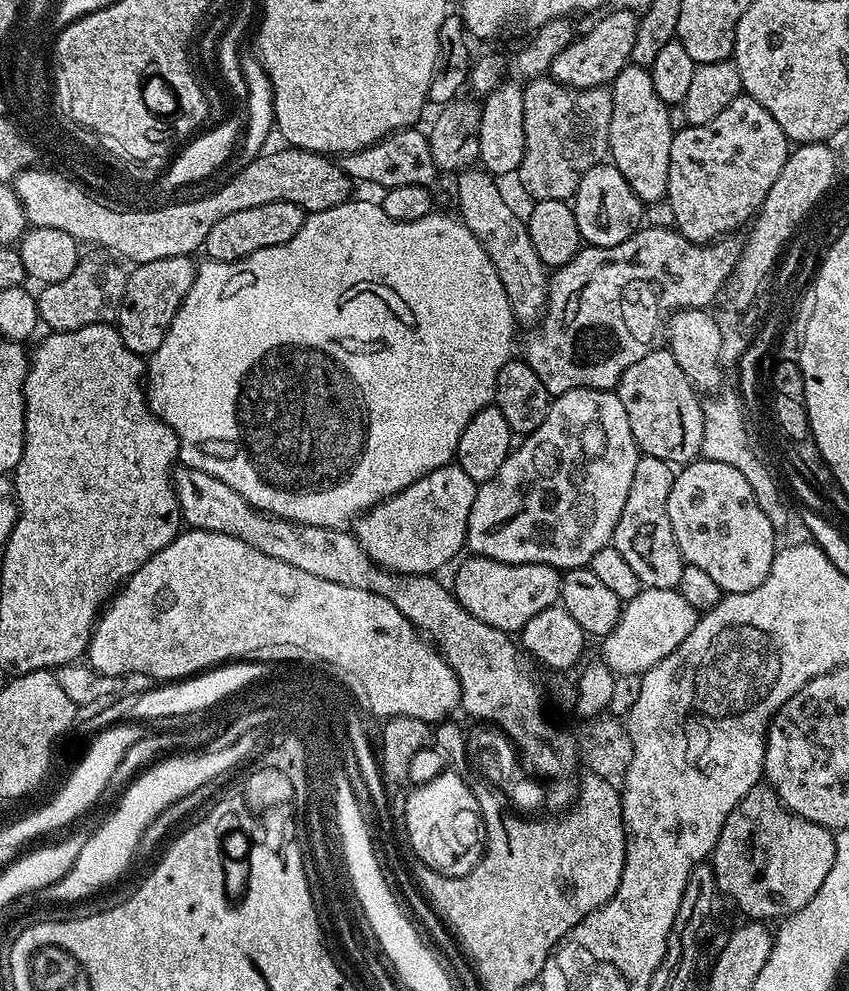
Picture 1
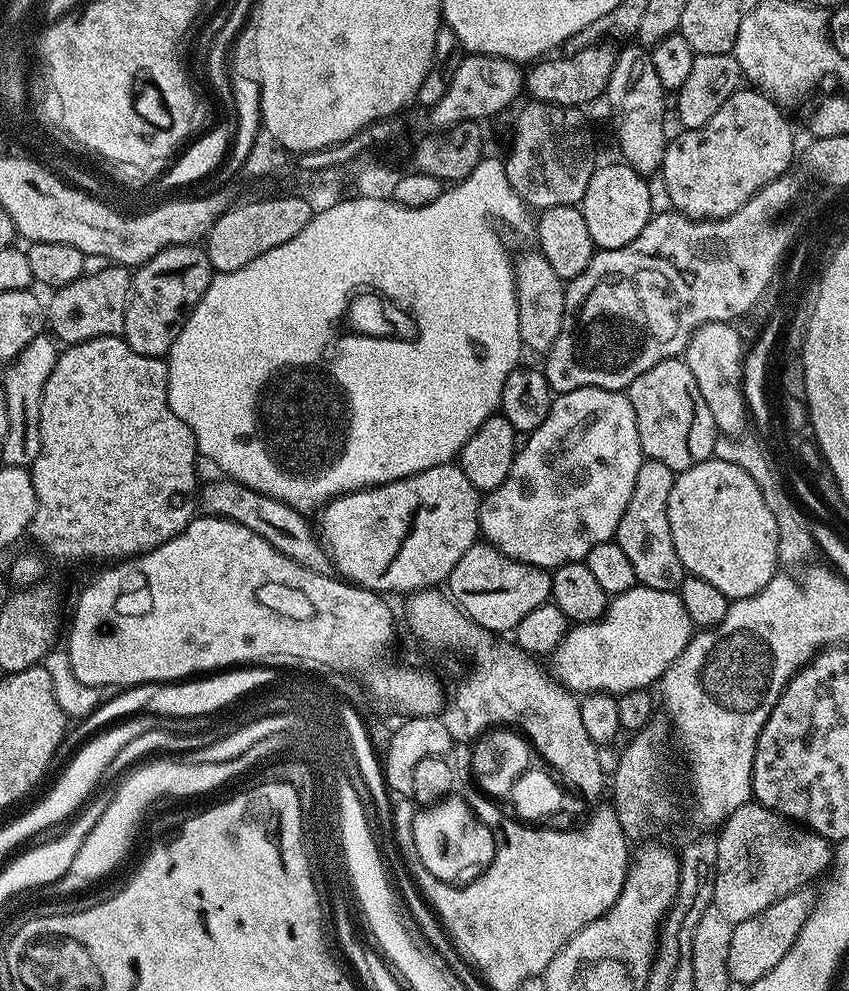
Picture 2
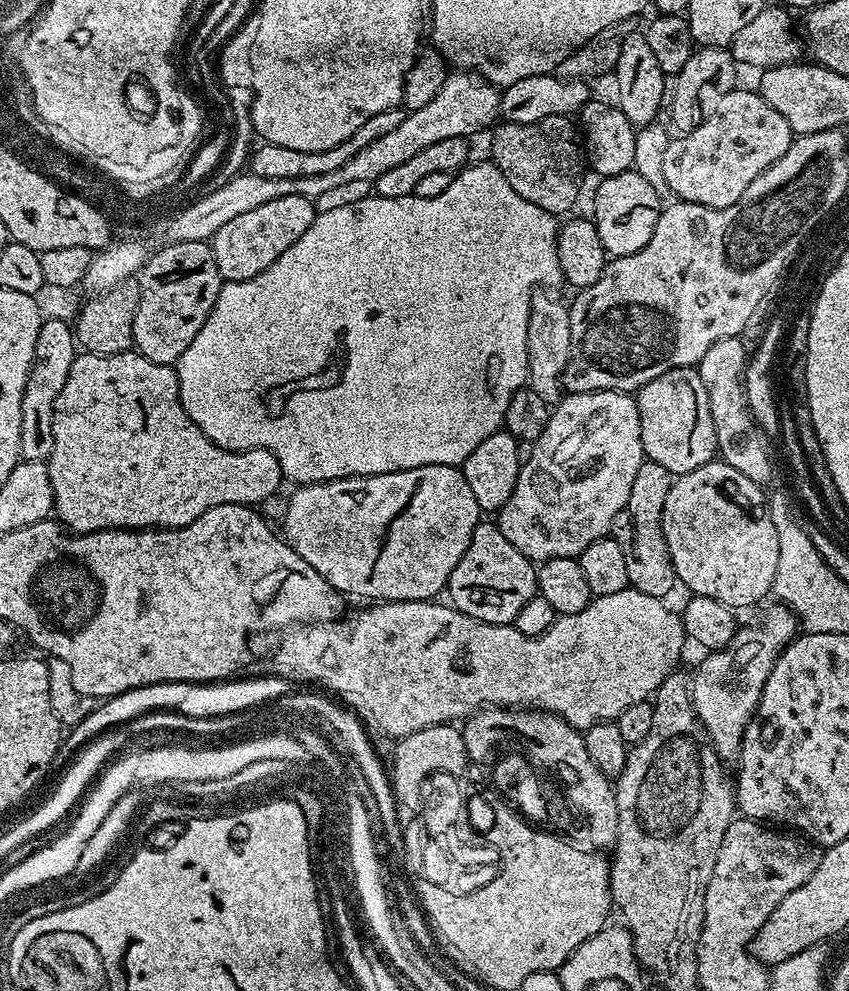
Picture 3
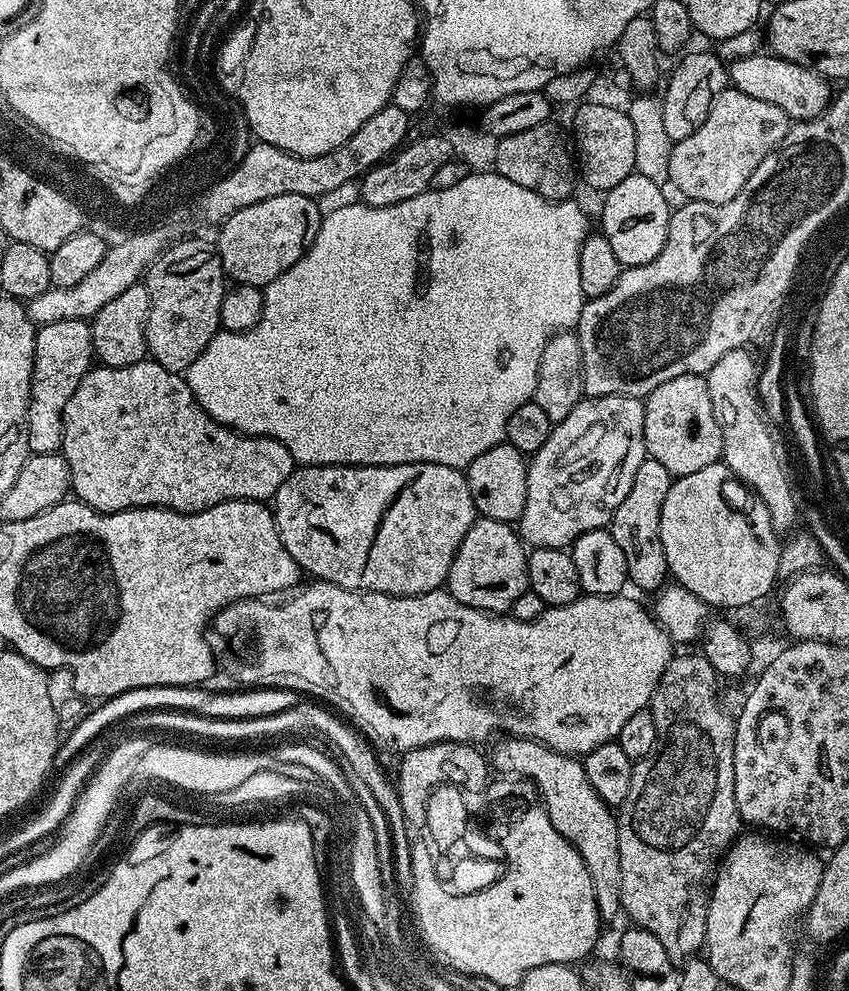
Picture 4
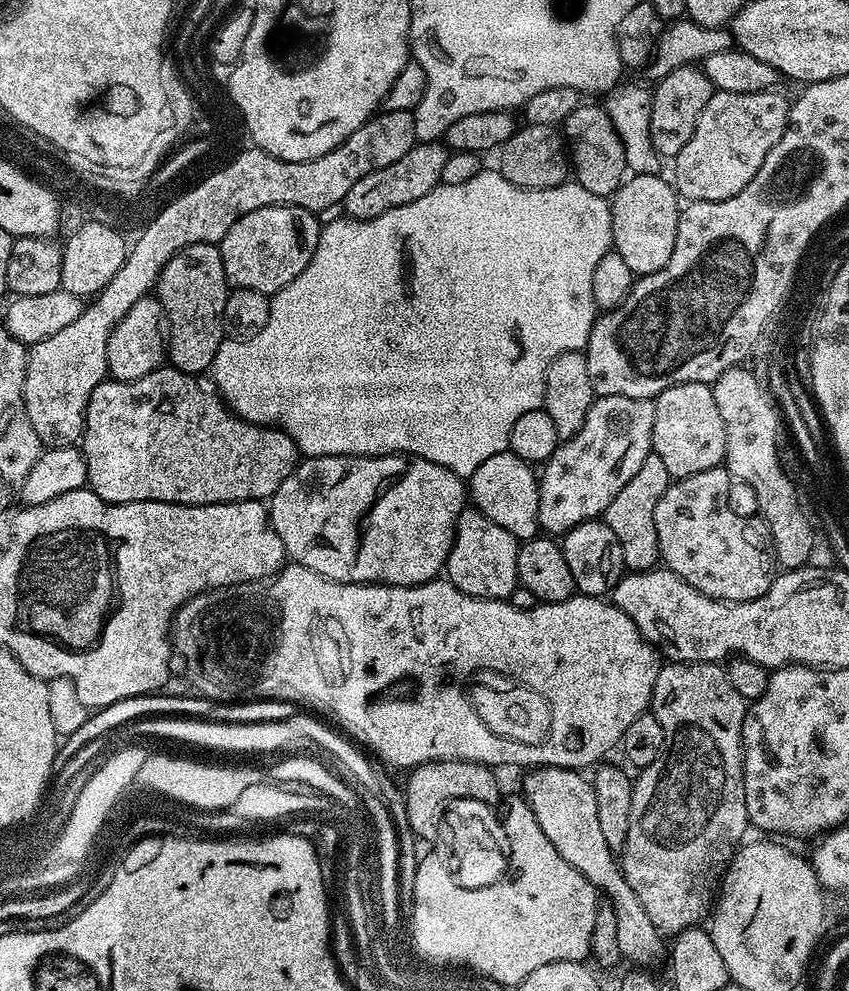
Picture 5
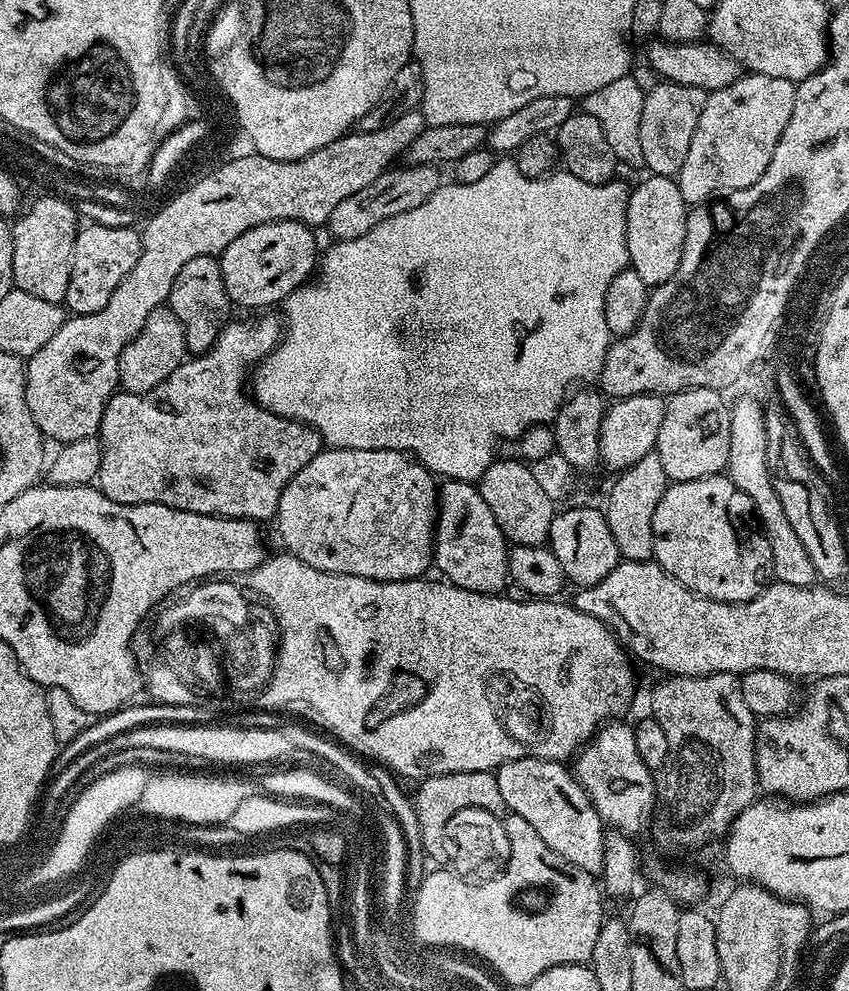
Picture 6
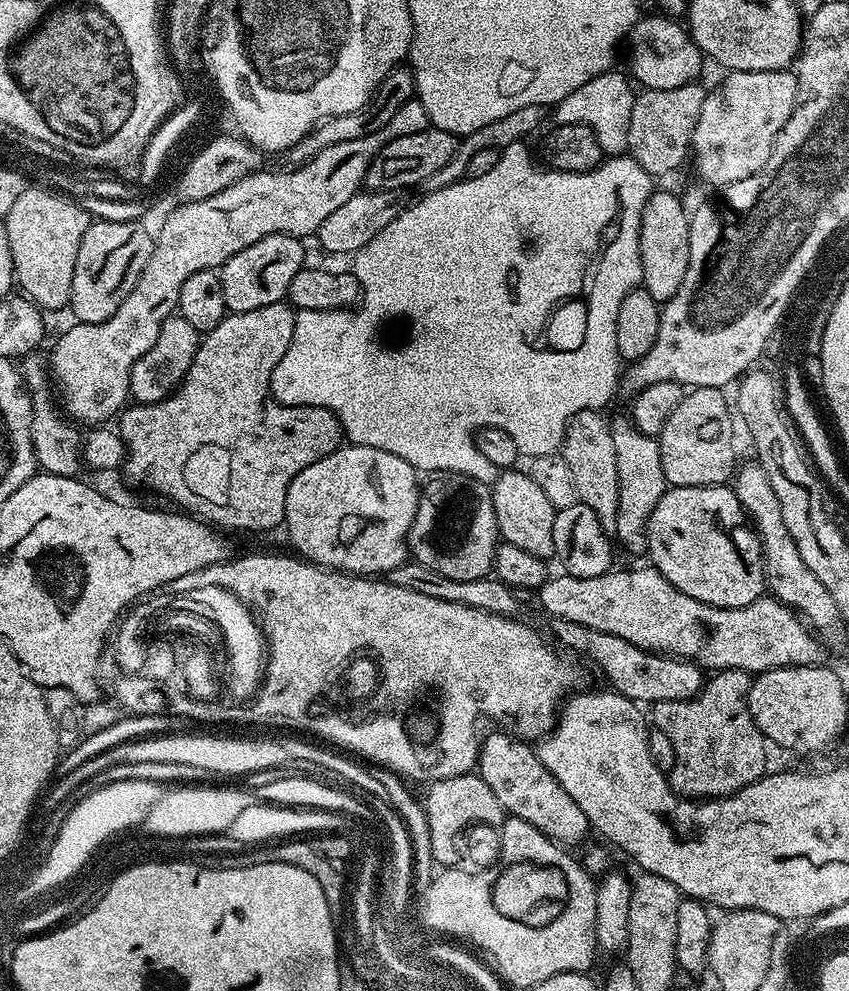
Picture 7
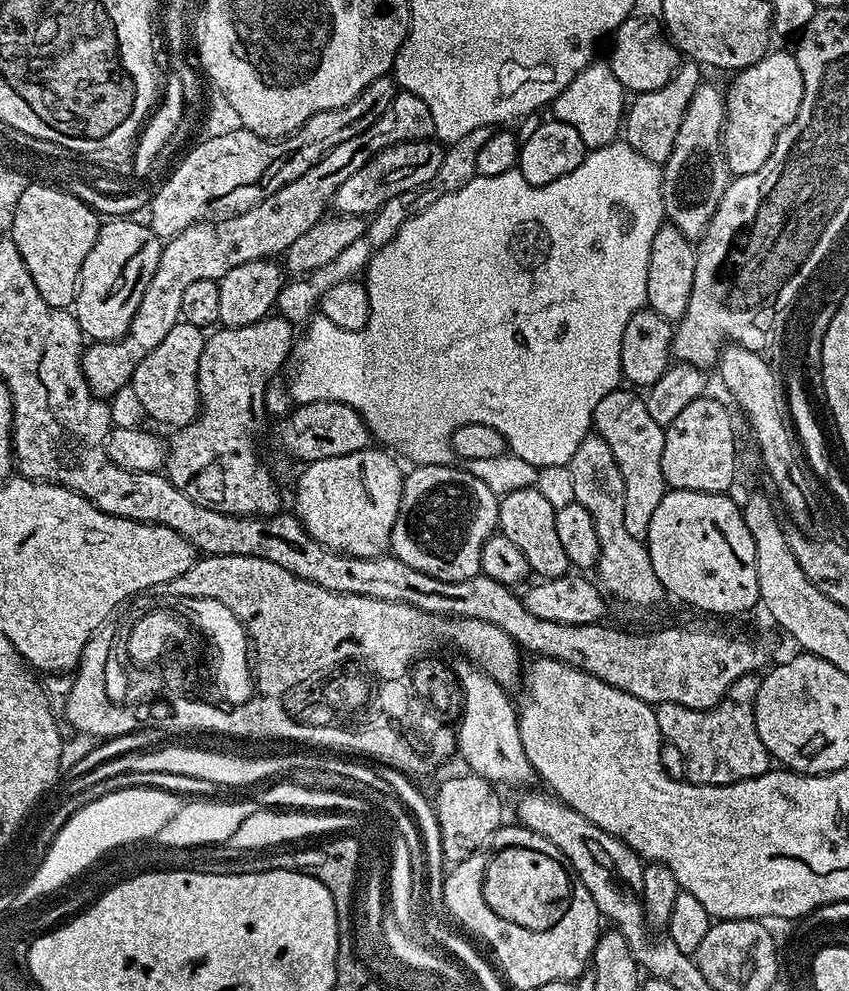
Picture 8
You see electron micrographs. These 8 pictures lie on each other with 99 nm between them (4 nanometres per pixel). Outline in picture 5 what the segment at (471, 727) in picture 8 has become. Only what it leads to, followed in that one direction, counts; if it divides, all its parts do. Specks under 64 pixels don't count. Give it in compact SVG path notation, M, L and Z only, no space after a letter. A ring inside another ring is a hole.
M536 766L524 776L522 795L534 810L534 818L538 818L538 826L542 826L542 834L550 838L554 850L574 866L585 878L596 887L597 893L606 895L607 903L614 906L614 914L618 921L618 948L621 957L627 960L641 960L641 965L648 966L651 960L665 959L666 940L656 929L654 922L646 914L642 902L638 902L638 894L630 890L630 882L626 882L617 857L606 846L606 838L602 838L602 829L598 823L598 802L594 798L592 781L587 775L571 768L550 768Z

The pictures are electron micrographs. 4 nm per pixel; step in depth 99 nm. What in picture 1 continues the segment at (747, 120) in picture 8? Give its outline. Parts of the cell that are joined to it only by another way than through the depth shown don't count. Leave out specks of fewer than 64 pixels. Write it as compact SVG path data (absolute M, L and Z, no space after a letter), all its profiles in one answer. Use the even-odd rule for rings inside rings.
M747 94L736 96L734 102L730 102L730 106L726 106L726 110L722 110L722 114L718 114L718 118L710 118L710 122L705 124L688 124L684 126L681 132L679 129L670 142L670 174L668 175L668 194L666 197L668 204L674 206L674 218L676 219L674 227L676 231L681 232L686 239L694 241L695 244L707 244L735 233L732 231L739 224L746 223L745 225L747 225L760 211L770 186L774 186L774 182L778 182L778 174L782 174L782 166L786 166L789 155L789 138L782 130L782 126L778 126L778 122L774 122L774 114L770 114L770 110L766 110L766 106L754 102L754 98L750 98Z

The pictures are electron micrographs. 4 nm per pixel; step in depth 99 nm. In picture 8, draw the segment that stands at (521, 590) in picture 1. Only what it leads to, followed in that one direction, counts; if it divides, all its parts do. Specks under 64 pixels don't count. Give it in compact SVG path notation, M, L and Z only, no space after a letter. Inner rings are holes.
M421 464L404 477L402 502L394 522L391 555L406 566L442 578L442 582L462 582L481 575L482 546L497 531L500 502L490 486L463 467L452 464Z

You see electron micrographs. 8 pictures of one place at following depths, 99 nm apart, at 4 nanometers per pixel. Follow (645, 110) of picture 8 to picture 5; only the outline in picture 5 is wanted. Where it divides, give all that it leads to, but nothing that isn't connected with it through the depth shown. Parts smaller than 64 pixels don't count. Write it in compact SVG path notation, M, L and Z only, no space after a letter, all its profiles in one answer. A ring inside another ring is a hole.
M700 66L676 68L670 74L659 77L657 84L660 85L651 89L650 142L654 142L654 150L660 157L675 158L682 146L690 142L690 134L694 134L694 126L706 102L710 102L714 89Z

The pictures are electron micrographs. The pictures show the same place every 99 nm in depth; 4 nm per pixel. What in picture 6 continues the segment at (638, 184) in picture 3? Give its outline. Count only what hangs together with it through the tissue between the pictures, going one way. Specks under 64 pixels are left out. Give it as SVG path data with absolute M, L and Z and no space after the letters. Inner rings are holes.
M645 175L645 180L628 193L626 206L626 246L630 267L649 286L665 284L674 278L686 238L686 222L690 206L682 198L682 190L671 176Z

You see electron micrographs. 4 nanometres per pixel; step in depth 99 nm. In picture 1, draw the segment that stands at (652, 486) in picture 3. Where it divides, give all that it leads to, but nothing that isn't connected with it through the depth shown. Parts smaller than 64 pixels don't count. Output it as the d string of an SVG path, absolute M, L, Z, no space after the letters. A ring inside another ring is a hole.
M641 455L634 466L634 482L630 482L630 494L626 494L626 506L622 506L622 518L612 535L611 547L626 558L630 570L638 574L644 588L679 589L684 555L678 550L674 538L674 526L670 526L668 503L674 479L673 465L662 462L662 458Z

